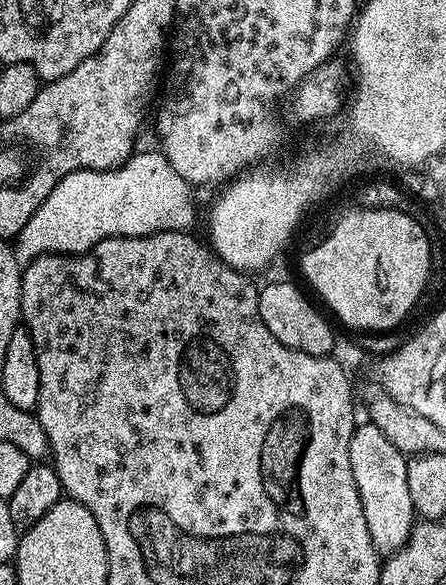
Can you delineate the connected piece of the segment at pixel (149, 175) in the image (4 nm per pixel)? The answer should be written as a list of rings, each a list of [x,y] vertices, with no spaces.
[[[161,151],[154,153],[135,152],[126,162],[115,169],[78,169],[72,174],[72,182],[63,183],[58,186],[56,192],[51,196],[48,202],[48,210],[50,209],[50,217],[39,215],[31,219],[28,226],[28,234],[30,233],[30,249],[31,254],[41,255],[43,253],[86,253],[96,243],[100,243],[109,237],[147,237],[153,233],[172,233],[175,231],[186,231],[191,227],[194,221],[194,193],[195,190],[180,175],[176,175],[176,167],[172,167],[172,163],[168,163],[168,159]]]

